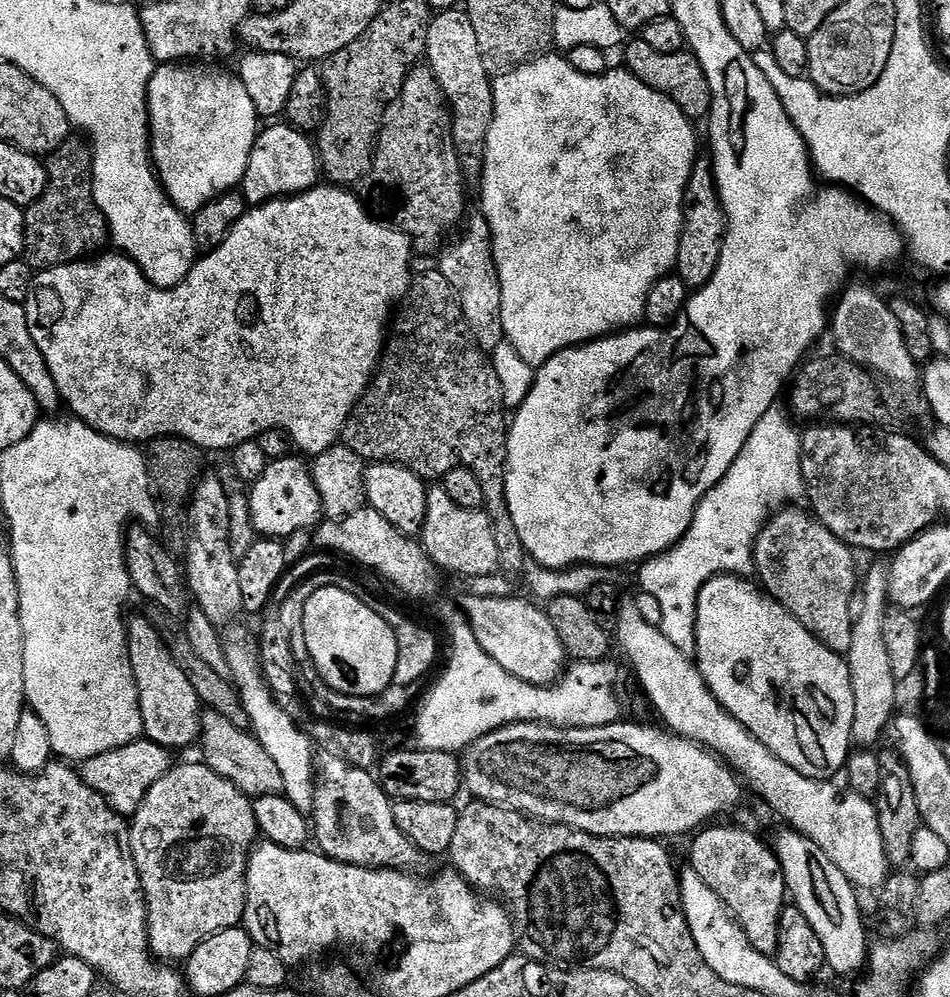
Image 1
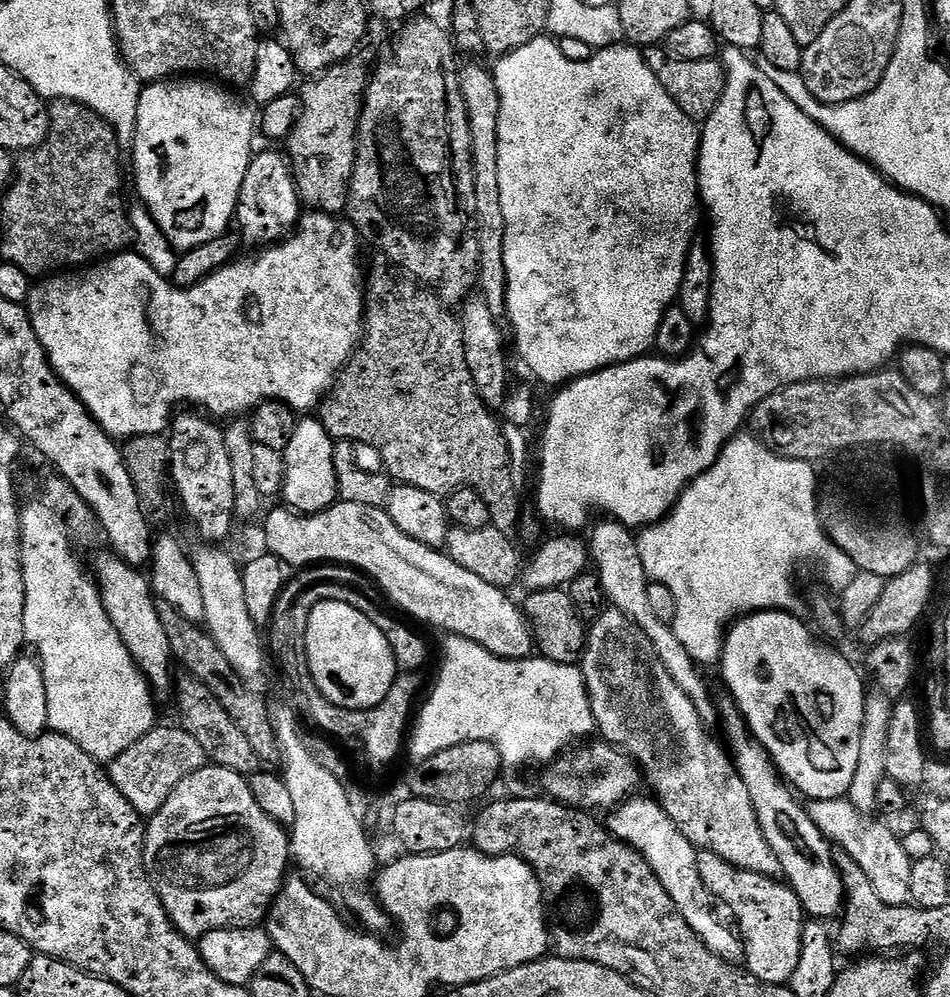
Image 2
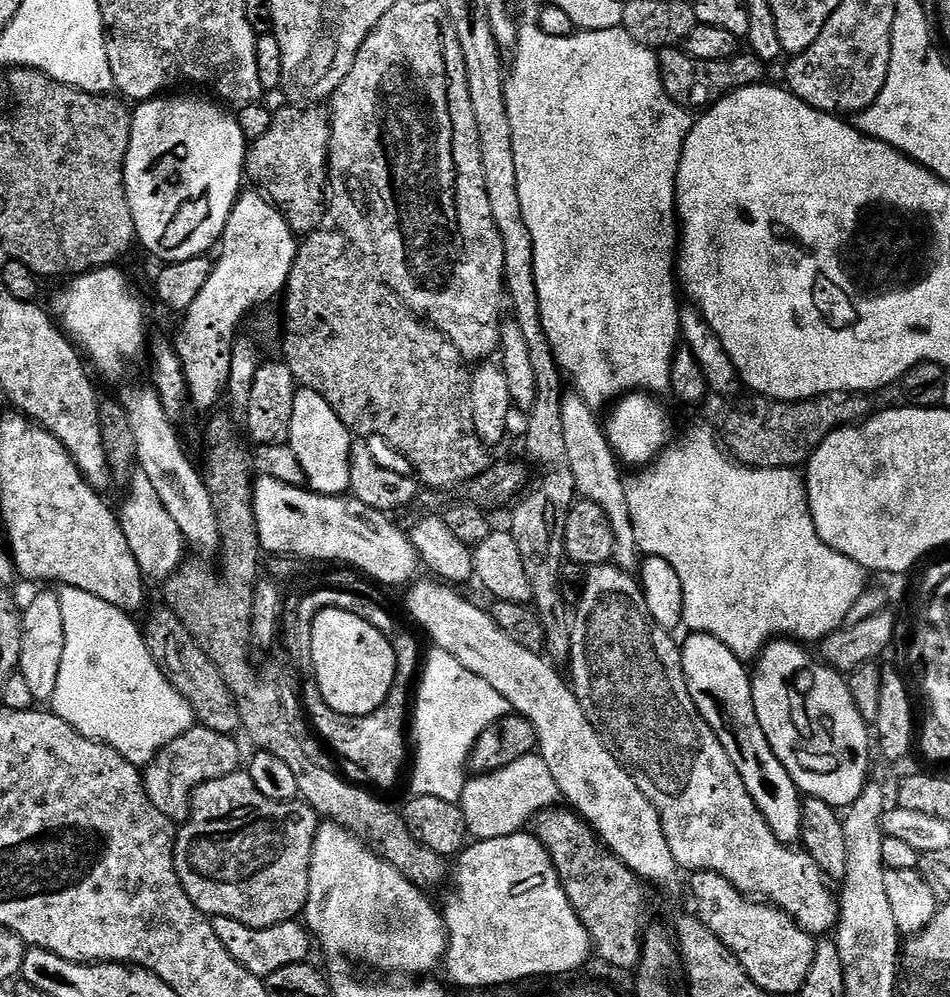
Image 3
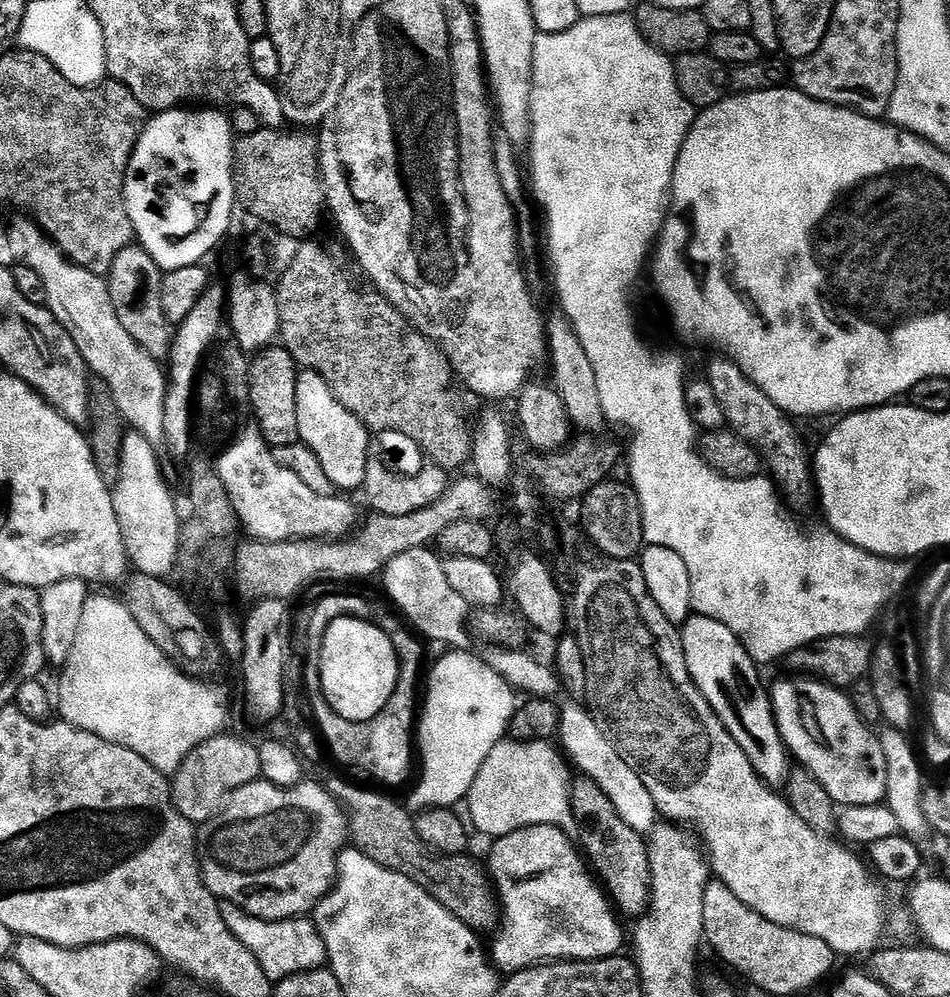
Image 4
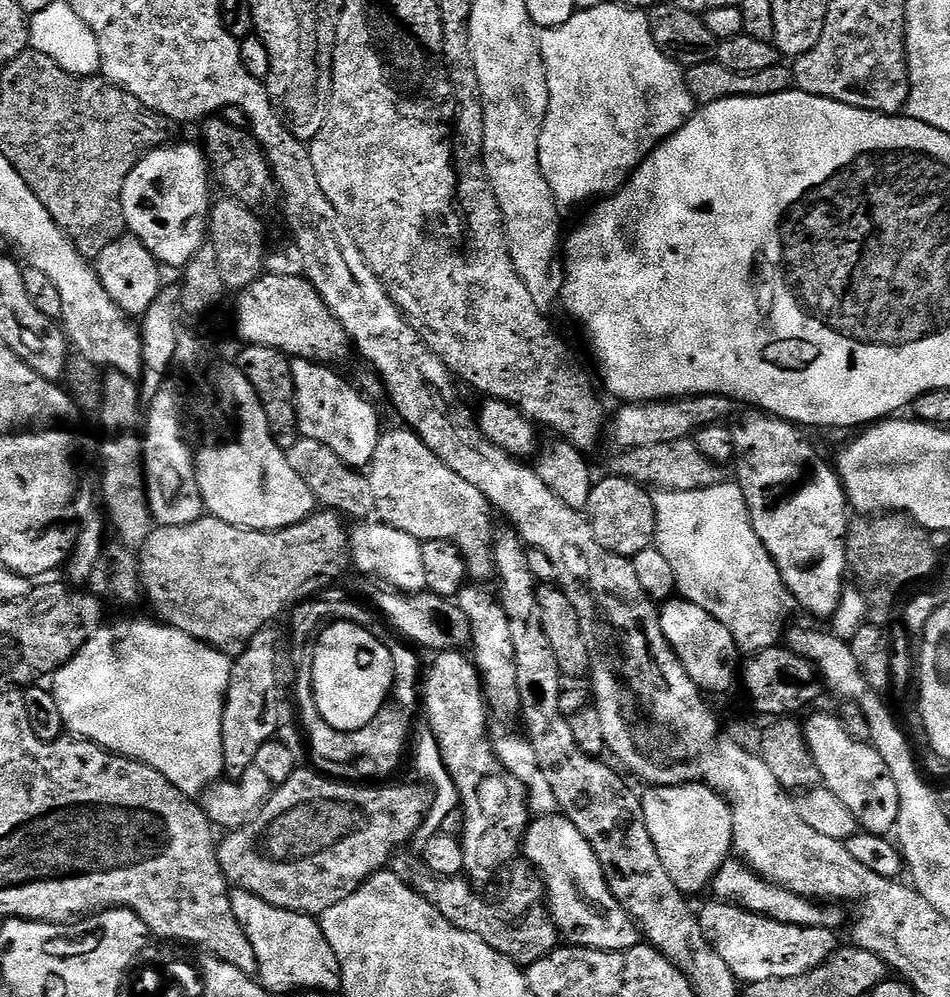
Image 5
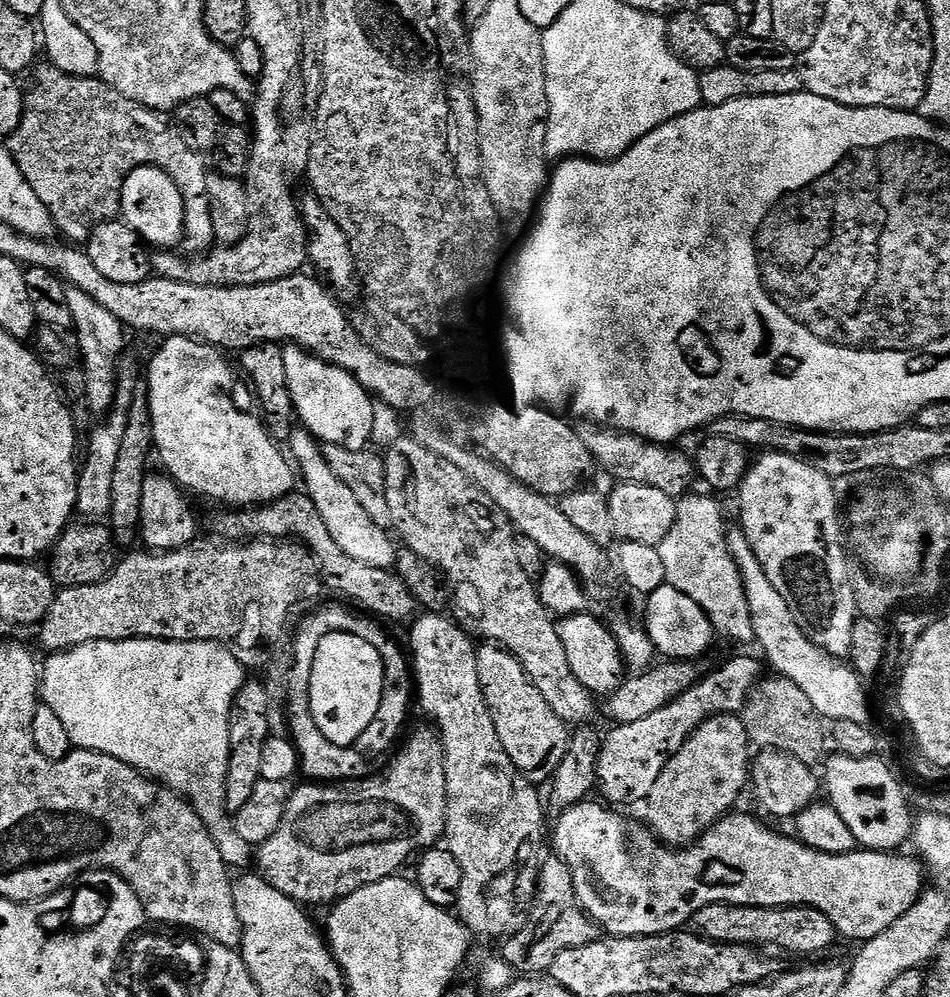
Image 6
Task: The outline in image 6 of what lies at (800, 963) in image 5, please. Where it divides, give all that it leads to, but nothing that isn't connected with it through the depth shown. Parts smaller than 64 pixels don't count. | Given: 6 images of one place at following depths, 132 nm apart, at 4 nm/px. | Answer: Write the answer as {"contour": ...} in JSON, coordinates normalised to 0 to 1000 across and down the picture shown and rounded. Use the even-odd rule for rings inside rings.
{"contour":[[[748,907],[728,919],[726,931],[732,938],[740,943],[749,943],[753,947],[822,951],[838,959],[859,959],[882,943],[878,925],[856,911],[795,911],[776,907]]]}

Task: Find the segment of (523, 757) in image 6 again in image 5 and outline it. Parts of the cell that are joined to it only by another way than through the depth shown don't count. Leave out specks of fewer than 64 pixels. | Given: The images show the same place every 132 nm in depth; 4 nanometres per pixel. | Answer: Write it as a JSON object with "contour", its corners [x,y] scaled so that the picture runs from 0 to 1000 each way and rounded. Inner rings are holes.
{"contour":[[[489,588],[478,600],[478,605],[484,609],[486,616],[491,616],[491,624],[495,624],[495,658],[505,676],[505,689],[513,713],[522,718],[546,719],[545,680],[541,672],[541,648],[538,647],[533,612],[528,612],[525,601],[519,595],[517,598],[509,588]]]}

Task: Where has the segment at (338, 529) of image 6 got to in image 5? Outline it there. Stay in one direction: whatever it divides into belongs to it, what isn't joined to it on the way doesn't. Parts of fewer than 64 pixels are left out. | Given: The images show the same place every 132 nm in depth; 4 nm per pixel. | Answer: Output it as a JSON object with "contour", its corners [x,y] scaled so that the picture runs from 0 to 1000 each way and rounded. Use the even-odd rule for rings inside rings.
{"contour":[[[379,524],[368,534],[368,562],[383,578],[397,578],[401,587],[419,594],[441,596],[448,591],[448,568],[444,565],[443,543],[403,524]]]}

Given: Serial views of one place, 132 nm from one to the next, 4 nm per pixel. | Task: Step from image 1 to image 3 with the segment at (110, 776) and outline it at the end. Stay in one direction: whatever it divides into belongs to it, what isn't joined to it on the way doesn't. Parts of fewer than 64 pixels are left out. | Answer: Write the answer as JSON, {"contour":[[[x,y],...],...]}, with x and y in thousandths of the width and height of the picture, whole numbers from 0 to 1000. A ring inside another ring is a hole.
{"contour":[[[204,728],[196,736],[183,740],[151,771],[152,791],[162,808],[182,824],[197,822],[202,813],[202,797],[208,788],[225,780],[238,780],[254,773],[253,750],[239,734],[226,734],[214,728]]]}

